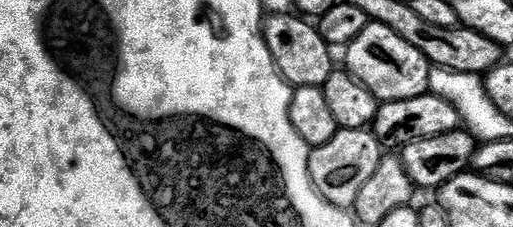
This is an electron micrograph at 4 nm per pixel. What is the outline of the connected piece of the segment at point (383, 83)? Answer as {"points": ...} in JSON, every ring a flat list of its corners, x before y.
{"points":[[369,22,351,41,349,46,344,48,345,63,344,70,356,79,381,103,390,103,391,101,407,101,411,97,419,97,429,91,429,72,431,64,429,58,415,45,403,41,395,29,387,29,387,25,382,23]]}

